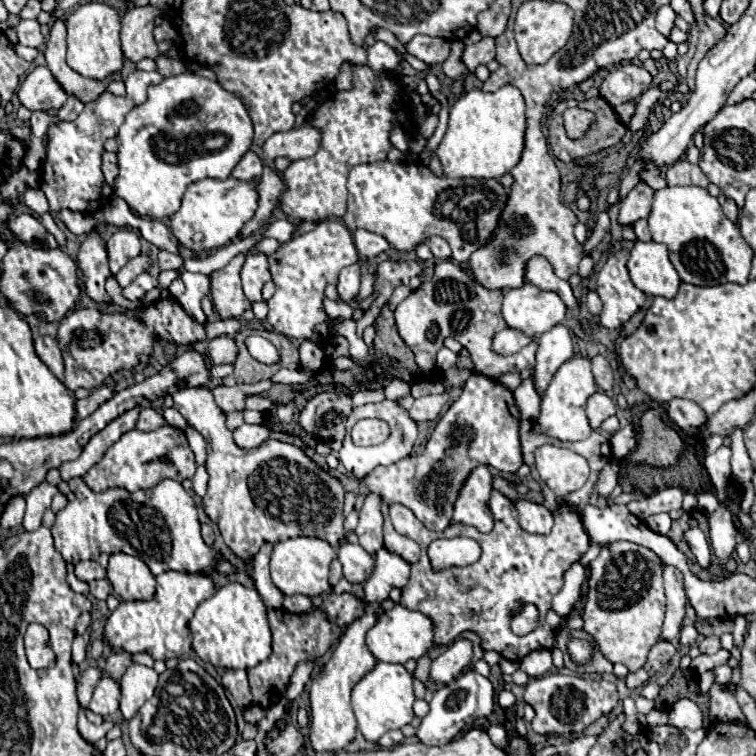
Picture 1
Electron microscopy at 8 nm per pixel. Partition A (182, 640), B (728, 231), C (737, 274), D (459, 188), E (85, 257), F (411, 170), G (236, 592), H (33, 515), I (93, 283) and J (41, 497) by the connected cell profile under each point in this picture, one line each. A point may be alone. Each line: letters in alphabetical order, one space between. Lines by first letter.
A
B C
D F
E I
G
H J

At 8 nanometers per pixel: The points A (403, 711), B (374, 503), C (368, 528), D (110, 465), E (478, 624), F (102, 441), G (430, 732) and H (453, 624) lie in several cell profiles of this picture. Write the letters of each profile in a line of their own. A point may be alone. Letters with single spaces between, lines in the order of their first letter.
A
B C
D
E H
F
G

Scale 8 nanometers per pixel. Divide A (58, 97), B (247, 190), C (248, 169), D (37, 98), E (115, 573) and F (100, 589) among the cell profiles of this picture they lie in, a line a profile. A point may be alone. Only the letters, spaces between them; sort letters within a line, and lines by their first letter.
A D
B
C
E
F

